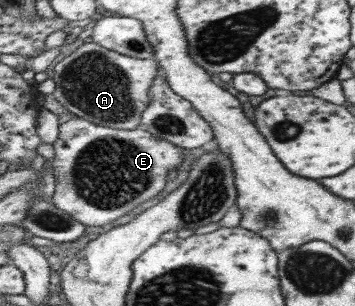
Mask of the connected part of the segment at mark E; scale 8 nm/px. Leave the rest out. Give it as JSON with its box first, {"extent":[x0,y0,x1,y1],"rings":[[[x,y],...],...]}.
{"extent":[51,116,186,226],"rings":[[[78,116],[60,125],[60,134],[53,147],[55,156],[51,166],[56,187],[52,202],[63,212],[88,226],[112,224],[114,220],[130,214],[138,206],[156,198],[164,190],[170,170],[182,166],[186,152],[176,144],[152,135],[146,128],[134,130],[110,128]]]}

